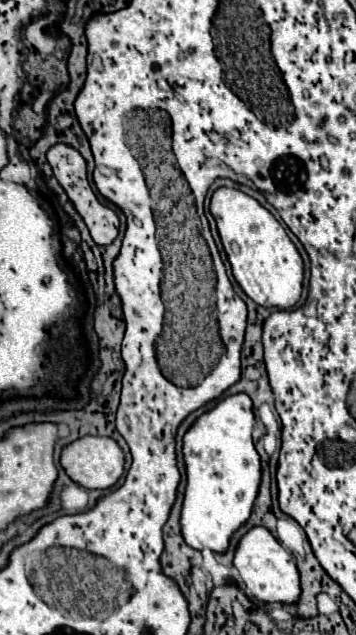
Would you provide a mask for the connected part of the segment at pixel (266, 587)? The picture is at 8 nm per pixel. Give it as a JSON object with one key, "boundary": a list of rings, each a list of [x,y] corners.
{"boundary":[[[256,526],[250,532],[246,532],[246,536],[240,540],[236,548],[234,566],[240,572],[246,592],[258,598],[260,602],[282,602],[282,604],[298,602],[302,588],[294,556],[286,548],[282,548],[280,542],[264,526]]]}

